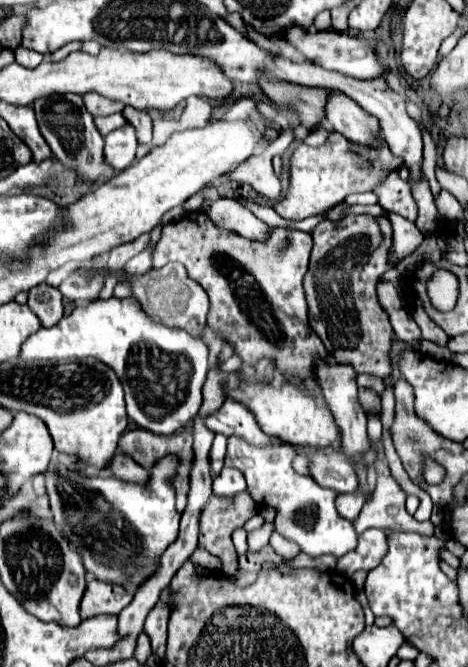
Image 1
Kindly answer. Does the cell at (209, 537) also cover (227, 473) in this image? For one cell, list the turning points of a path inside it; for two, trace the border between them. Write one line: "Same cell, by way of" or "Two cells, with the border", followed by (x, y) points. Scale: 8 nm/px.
Two cells, with the border (213, 494), (216, 495), (216, 497), (232, 500), (235, 499), (239, 494), (247, 492)

